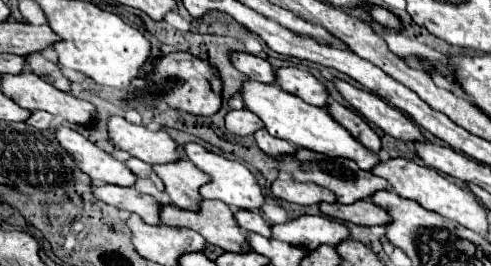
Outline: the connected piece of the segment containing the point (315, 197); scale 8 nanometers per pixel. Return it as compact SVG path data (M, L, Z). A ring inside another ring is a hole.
M277 179L271 185L271 193L277 199L297 203L297 205L317 205L317 203L335 203L337 197L315 183L299 183L299 181L281 181Z

